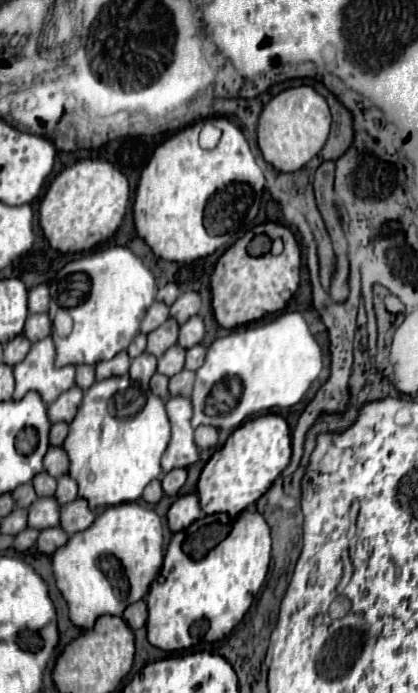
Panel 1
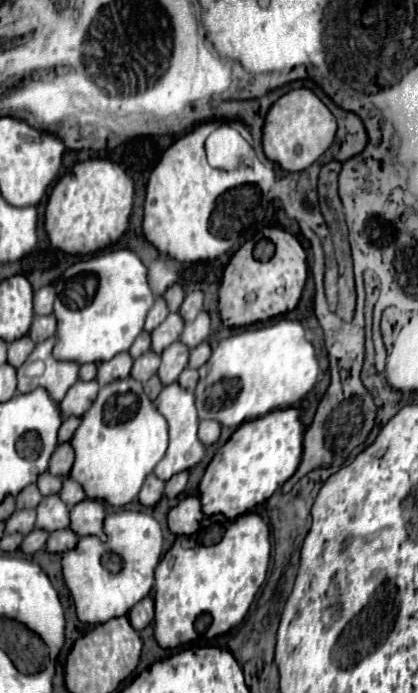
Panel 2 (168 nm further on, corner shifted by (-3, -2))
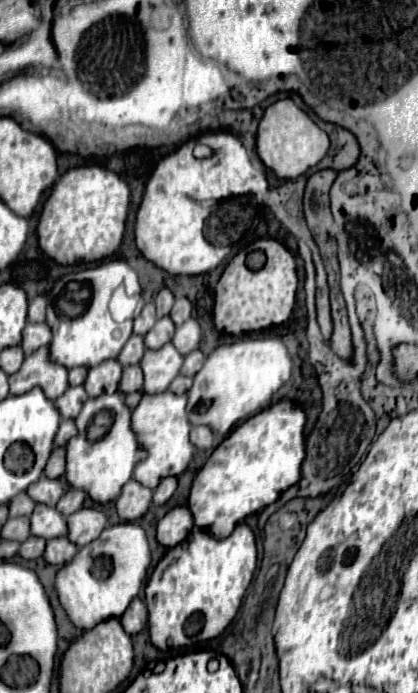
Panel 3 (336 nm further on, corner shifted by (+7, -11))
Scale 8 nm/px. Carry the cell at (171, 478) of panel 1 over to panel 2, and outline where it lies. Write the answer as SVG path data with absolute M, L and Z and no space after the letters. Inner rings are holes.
M182 471L182 473L176 473L172 479L166 481L166 495L172 499L176 495L180 495L186 487L186 481L188 481L188 471Z

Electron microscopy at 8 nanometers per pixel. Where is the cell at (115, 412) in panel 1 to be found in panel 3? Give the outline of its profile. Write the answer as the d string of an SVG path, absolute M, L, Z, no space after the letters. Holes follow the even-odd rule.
M122 392L114 394L102 394L96 398L88 398L82 406L82 412L76 418L78 434L68 440L66 444L66 478L72 488L78 488L86 492L94 502L108 504L116 500L122 494L124 484L132 478L134 468L138 462L142 462L148 454L140 446L138 436L134 434L132 426L132 410L124 402ZM90 416L110 416L110 424L104 420L90 420ZM104 424L106 432L100 432L100 426ZM94 430L94 432L92 432Z

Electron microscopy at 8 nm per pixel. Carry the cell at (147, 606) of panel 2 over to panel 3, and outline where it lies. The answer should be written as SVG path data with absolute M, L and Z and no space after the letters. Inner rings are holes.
M134 598L130 602L130 608L120 616L120 622L124 626L124 630L132 636L132 634L138 634L146 622L148 622L148 612L146 612L146 604L140 600L140 598Z

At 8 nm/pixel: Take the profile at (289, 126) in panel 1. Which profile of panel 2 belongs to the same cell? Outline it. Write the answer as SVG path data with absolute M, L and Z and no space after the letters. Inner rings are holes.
M294 89L282 95L268 111L264 125L264 153L284 171L302 171L310 167L334 141L336 119L328 107L310 91Z

